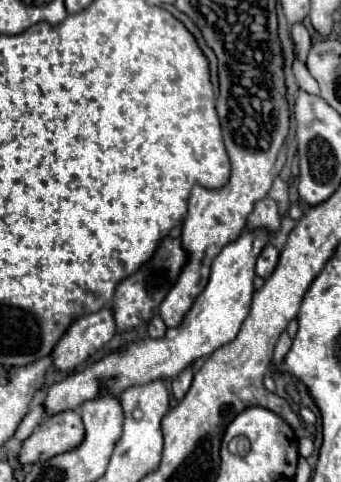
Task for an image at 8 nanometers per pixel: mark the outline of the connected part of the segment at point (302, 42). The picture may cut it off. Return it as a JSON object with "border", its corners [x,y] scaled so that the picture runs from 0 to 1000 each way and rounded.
{"border":[[[889,48],[859,52],[859,56],[853,56],[853,73],[859,73],[865,98],[871,98],[871,114],[877,114],[877,122],[894,131],[900,110],[906,110],[906,98],[912,98],[912,77],[906,77],[894,52],[889,52]]]}

